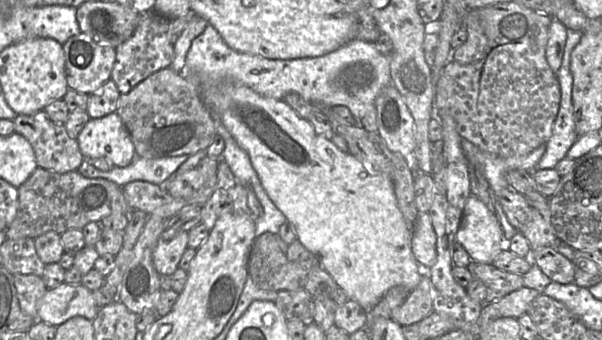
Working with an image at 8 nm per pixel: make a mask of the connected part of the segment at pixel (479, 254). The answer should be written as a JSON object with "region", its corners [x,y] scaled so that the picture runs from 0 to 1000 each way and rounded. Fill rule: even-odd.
{"region":[[[782,574],[774,597],[767,656],[759,685],[759,715],[777,741],[784,771],[804,776],[817,776],[822,753],[841,732],[841,700],[826,635],[787,574]]]}

